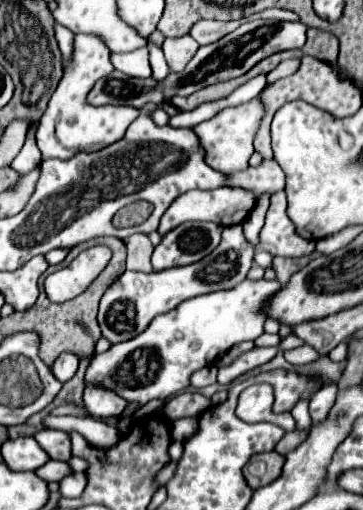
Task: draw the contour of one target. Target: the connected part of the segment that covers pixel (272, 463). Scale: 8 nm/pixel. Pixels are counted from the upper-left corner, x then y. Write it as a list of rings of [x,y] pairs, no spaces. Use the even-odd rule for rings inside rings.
[[[276,451],[258,453],[246,463],[244,477],[252,489],[258,489],[258,487],[268,485],[274,479],[278,479],[278,475],[282,475],[284,463],[286,463],[286,457]]]

